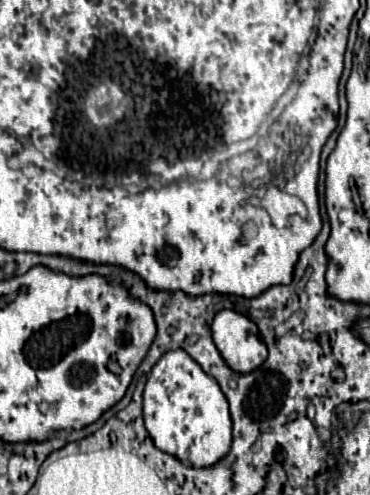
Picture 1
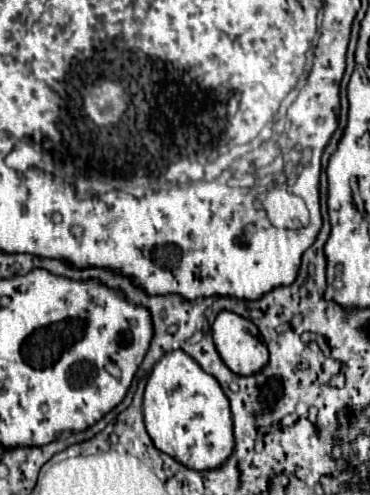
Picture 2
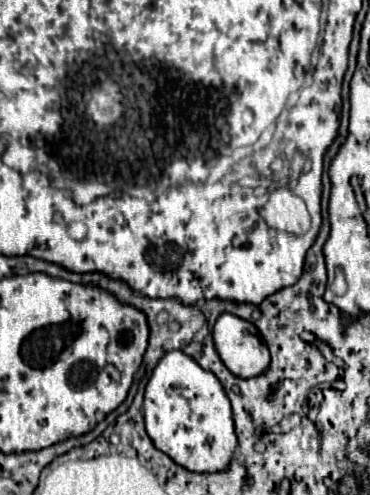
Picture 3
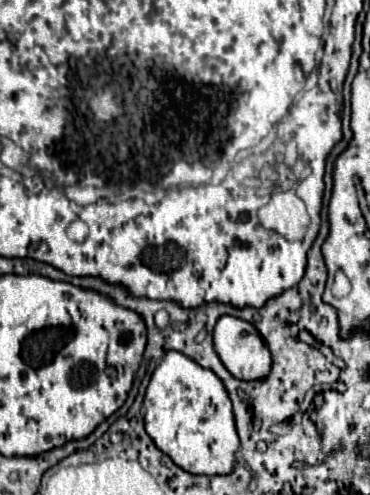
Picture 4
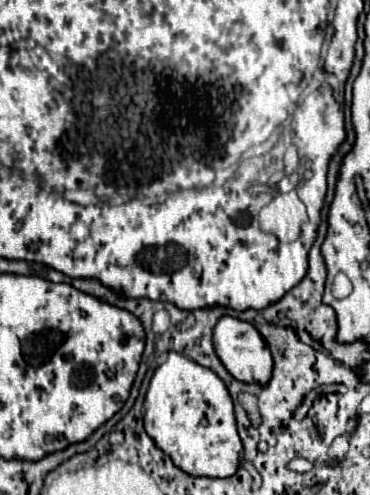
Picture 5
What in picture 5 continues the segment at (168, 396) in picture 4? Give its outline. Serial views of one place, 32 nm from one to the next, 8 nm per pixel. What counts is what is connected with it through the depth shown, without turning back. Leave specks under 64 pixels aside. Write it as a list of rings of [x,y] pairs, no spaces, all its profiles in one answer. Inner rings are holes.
[[[168,352],[150,380],[144,400],[144,428],[156,446],[184,472],[210,478],[236,474],[242,440],[236,430],[232,398],[212,370],[178,352]]]

